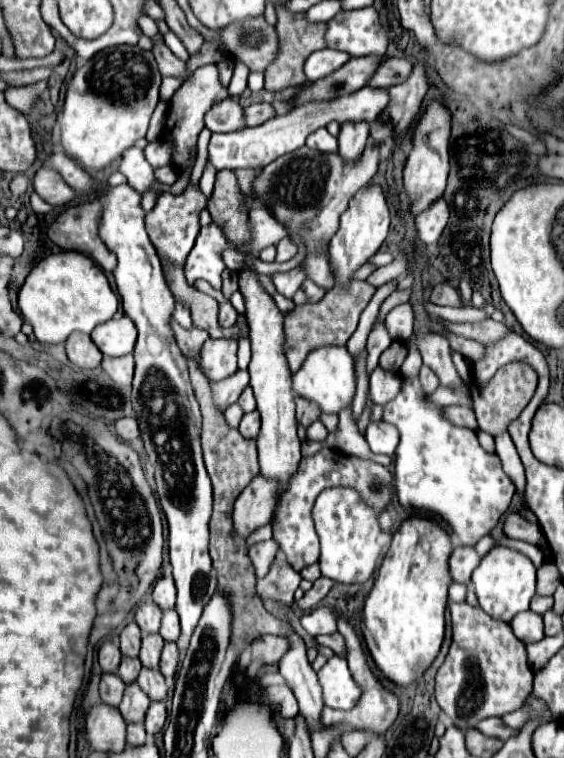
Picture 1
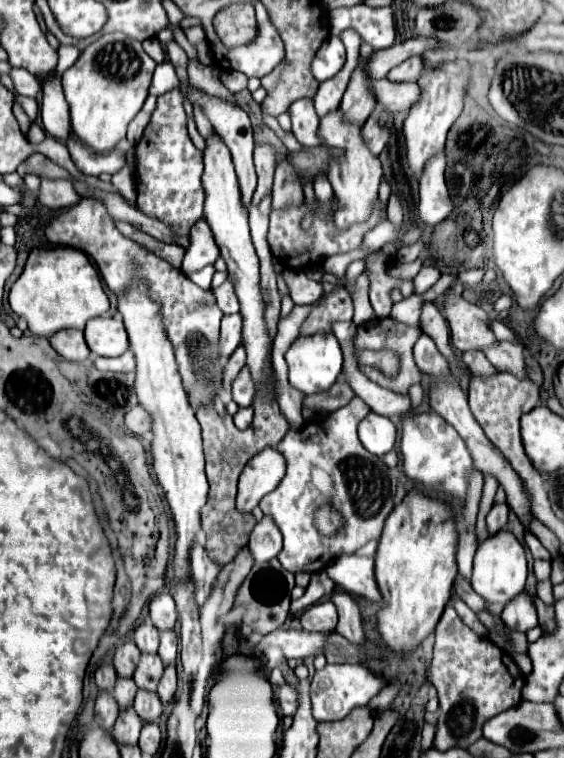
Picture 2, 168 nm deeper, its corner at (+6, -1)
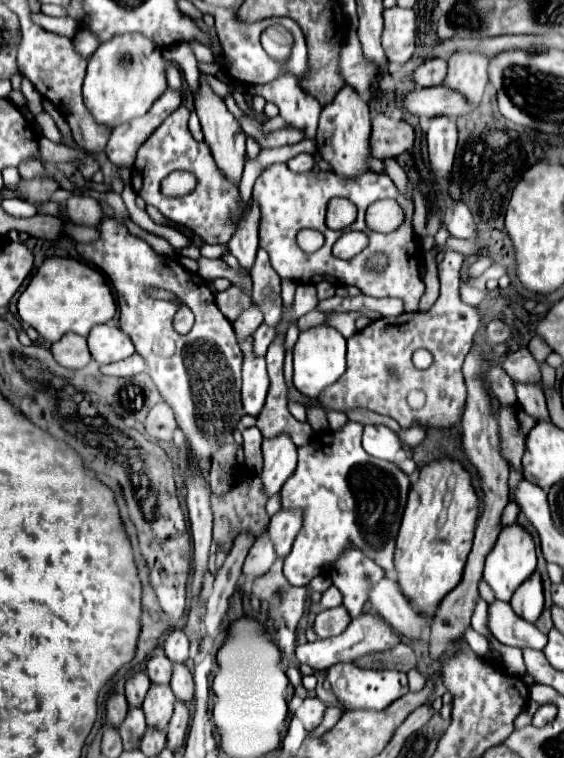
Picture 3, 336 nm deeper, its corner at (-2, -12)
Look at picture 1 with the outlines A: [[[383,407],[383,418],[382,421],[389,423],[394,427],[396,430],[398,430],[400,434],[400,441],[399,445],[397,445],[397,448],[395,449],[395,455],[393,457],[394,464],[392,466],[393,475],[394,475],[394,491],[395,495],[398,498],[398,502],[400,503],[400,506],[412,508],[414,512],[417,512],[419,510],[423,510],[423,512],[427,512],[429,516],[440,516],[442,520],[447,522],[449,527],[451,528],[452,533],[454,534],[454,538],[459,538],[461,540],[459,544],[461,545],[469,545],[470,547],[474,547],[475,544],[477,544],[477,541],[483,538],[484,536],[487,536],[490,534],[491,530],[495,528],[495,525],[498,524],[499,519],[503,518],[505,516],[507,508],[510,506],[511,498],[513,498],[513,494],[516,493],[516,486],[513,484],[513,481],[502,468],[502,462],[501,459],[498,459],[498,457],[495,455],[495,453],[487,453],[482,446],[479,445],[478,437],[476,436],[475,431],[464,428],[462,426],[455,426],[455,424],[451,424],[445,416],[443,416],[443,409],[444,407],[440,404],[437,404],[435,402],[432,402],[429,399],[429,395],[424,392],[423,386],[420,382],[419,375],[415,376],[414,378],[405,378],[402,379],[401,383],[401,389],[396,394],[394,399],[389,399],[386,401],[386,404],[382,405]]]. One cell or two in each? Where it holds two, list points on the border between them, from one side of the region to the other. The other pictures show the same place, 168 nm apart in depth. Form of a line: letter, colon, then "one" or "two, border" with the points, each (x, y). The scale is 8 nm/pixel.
A: one

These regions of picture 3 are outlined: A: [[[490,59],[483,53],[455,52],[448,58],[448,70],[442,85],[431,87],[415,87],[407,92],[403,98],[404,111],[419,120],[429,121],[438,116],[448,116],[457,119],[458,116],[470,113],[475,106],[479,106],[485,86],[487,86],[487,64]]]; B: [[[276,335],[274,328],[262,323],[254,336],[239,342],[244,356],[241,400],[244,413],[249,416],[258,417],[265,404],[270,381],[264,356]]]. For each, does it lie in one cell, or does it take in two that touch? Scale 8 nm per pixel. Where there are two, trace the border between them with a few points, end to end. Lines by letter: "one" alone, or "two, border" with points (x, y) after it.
A: two, border (441, 85), (456, 91), (471, 109)
B: two, border (252, 337), (251, 349), (257, 356), (263, 357)

